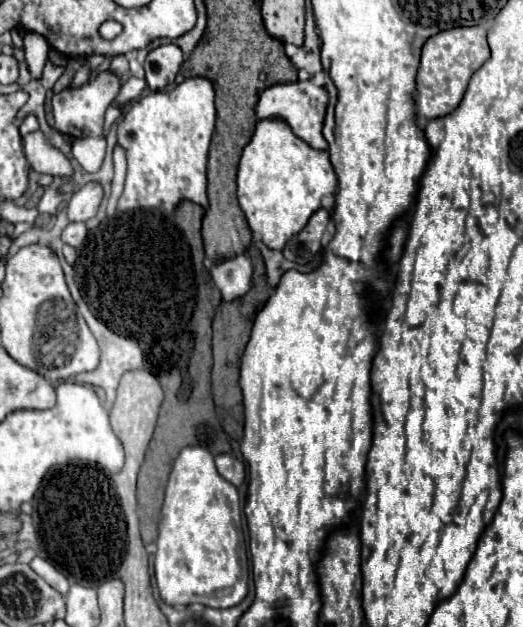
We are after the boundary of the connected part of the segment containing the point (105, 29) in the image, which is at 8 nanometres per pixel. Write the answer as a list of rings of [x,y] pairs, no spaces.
[[[108,20],[100,26],[99,33],[105,40],[113,40],[122,30],[123,27],[120,23],[115,20]]]

